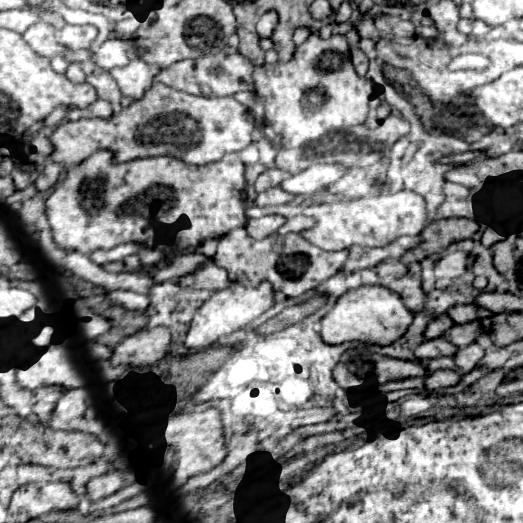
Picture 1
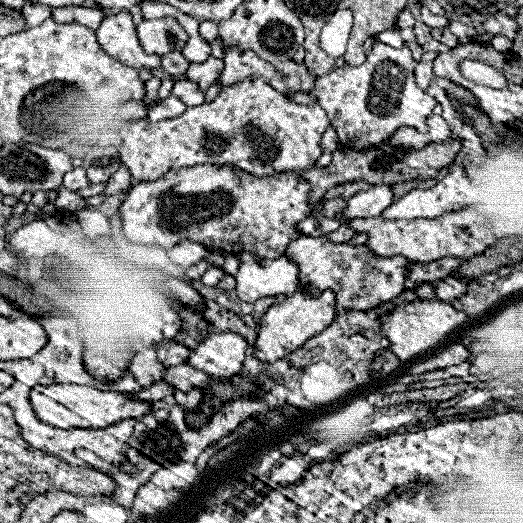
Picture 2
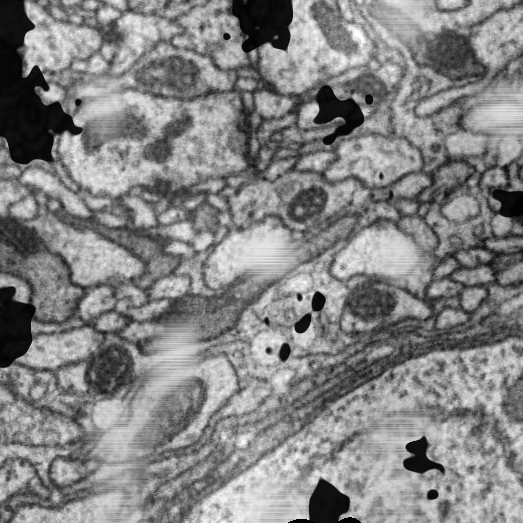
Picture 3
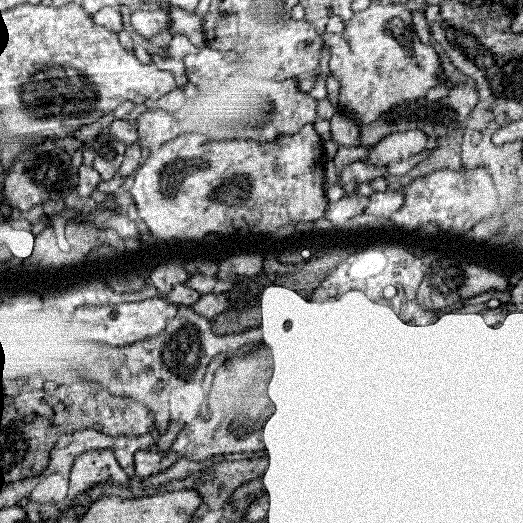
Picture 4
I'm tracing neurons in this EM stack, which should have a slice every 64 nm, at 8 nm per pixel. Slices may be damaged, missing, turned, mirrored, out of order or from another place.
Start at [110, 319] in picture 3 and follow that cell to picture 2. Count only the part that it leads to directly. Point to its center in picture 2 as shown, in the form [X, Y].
[163, 390]

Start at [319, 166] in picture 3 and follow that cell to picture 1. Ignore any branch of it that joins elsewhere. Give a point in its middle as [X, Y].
[298, 224]

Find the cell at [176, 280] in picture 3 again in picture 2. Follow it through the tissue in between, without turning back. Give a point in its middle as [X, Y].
[221, 356]

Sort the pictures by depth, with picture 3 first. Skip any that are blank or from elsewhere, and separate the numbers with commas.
3, 4, 1, 2

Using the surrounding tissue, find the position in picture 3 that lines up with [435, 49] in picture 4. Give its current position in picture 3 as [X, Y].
[359, 28]

